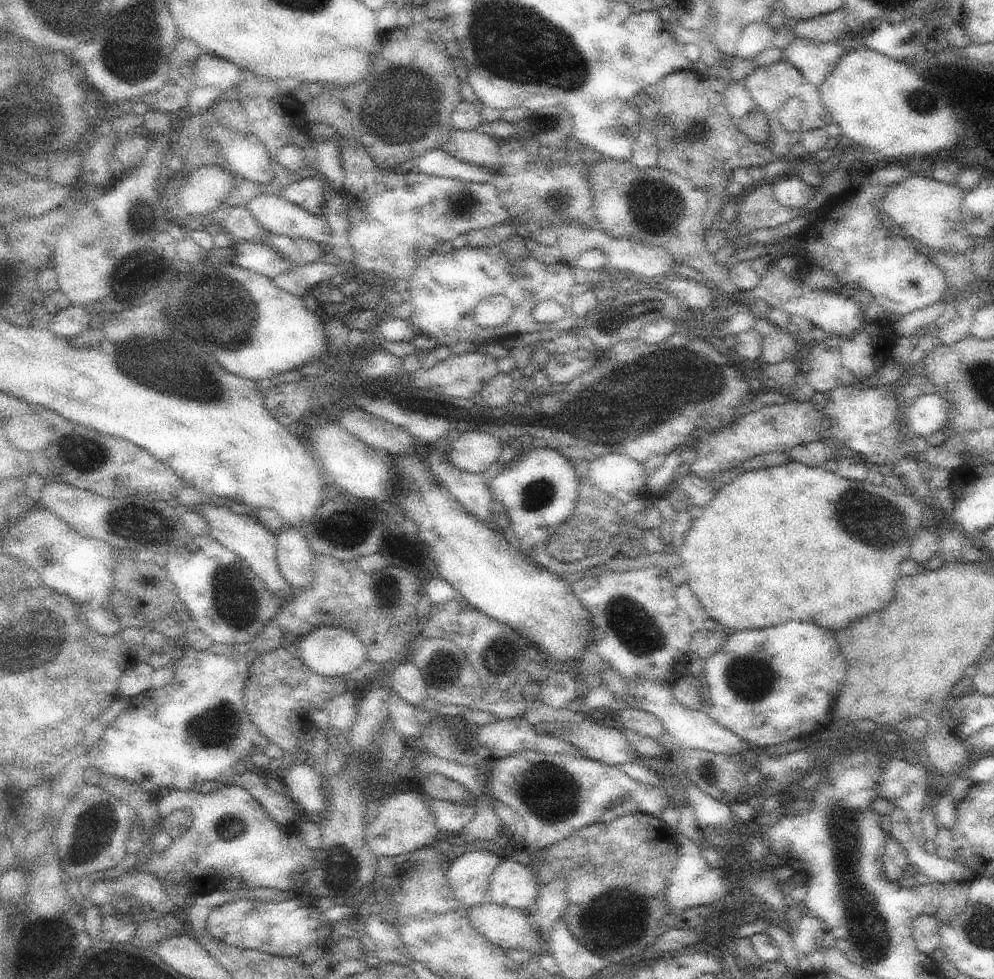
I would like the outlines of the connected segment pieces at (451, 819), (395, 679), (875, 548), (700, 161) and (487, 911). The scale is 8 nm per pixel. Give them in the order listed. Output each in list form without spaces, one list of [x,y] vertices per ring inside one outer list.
[[[430,798],[428,800],[433,808],[441,836],[444,837],[450,834],[458,836],[461,830],[474,820],[479,798],[476,798],[476,803],[470,801],[467,805]]]
[[[412,659],[404,660],[404,664],[399,664],[396,668],[387,672],[384,679],[390,689],[394,689],[407,703],[414,705],[416,708],[422,708],[422,700],[428,698],[423,674]]]
[[[796,461],[767,469],[758,469],[740,473],[730,484],[722,485],[722,490],[716,493],[715,499],[704,507],[702,516],[692,521],[692,528],[685,538],[684,546],[678,553],[681,565],[686,570],[686,581],[694,596],[700,601],[704,610],[722,624],[724,630],[736,632],[744,629],[763,629],[786,624],[788,621],[806,621],[820,625],[822,628],[837,633],[842,628],[848,628],[852,622],[888,608],[896,594],[896,582],[900,578],[900,566],[911,560],[911,540],[922,528],[926,528],[927,508],[922,500],[917,499],[911,491],[896,492],[889,486],[874,486],[866,482],[854,482],[831,473],[821,467],[811,467]]]
[[[682,69],[680,72],[666,76],[658,84],[654,83],[652,86],[644,87],[643,91],[658,102],[660,107],[658,117],[668,117],[675,126],[676,134],[679,134],[678,149],[661,153],[663,157],[660,157],[657,166],[671,170],[679,177],[690,180],[695,187],[701,188],[709,200],[709,207],[704,215],[704,226],[710,230],[712,227],[721,225],[719,214],[729,200],[726,188],[733,180],[732,172],[734,172],[734,169],[738,167],[748,169],[750,166],[762,168],[768,162],[778,160],[778,156],[774,158],[774,154],[772,154],[768,145],[753,141],[741,132],[738,125],[732,120],[724,104],[722,94],[713,89],[711,80],[706,75],[696,73],[691,69]]]
[[[488,899],[470,908],[467,917],[481,935],[503,950],[524,949],[533,956],[550,953],[539,930],[533,930],[528,923],[528,913],[528,910],[499,905]]]

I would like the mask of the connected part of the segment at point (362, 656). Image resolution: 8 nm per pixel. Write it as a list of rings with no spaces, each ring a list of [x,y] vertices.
[[[324,625],[315,628],[310,634],[298,642],[301,650],[301,659],[304,664],[314,672],[327,677],[343,676],[345,678],[367,660],[368,654],[360,639],[347,628]]]

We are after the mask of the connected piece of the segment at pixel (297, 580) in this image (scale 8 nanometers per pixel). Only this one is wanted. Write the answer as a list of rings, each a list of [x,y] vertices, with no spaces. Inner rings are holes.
[[[284,527],[275,537],[276,560],[284,580],[297,592],[305,589],[312,584],[315,557],[309,542],[296,527]]]

